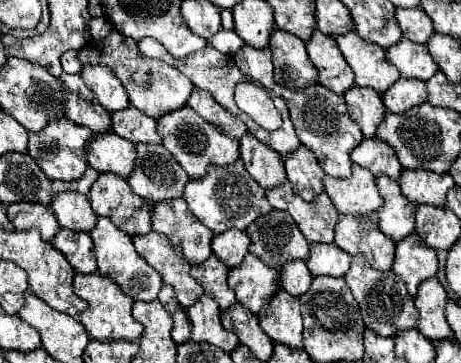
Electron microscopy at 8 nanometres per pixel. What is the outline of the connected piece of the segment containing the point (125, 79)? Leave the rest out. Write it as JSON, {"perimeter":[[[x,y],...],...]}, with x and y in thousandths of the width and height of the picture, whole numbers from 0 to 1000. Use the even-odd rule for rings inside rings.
{"perimeter":[[[245,85],[228,113],[197,113],[193,124],[184,124],[171,146],[171,163],[180,179],[189,179],[189,174],[236,179],[262,218],[262,229],[280,262],[280,278],[297,300],[306,300],[315,317],[336,322],[336,328],[349,322],[354,311],[393,300],[419,251],[419,229],[397,201],[384,201],[384,190],[375,190],[371,179],[358,179],[354,168],[332,168],[323,157],[306,157],[297,118],[280,102],[267,102],[254,85]]]}

